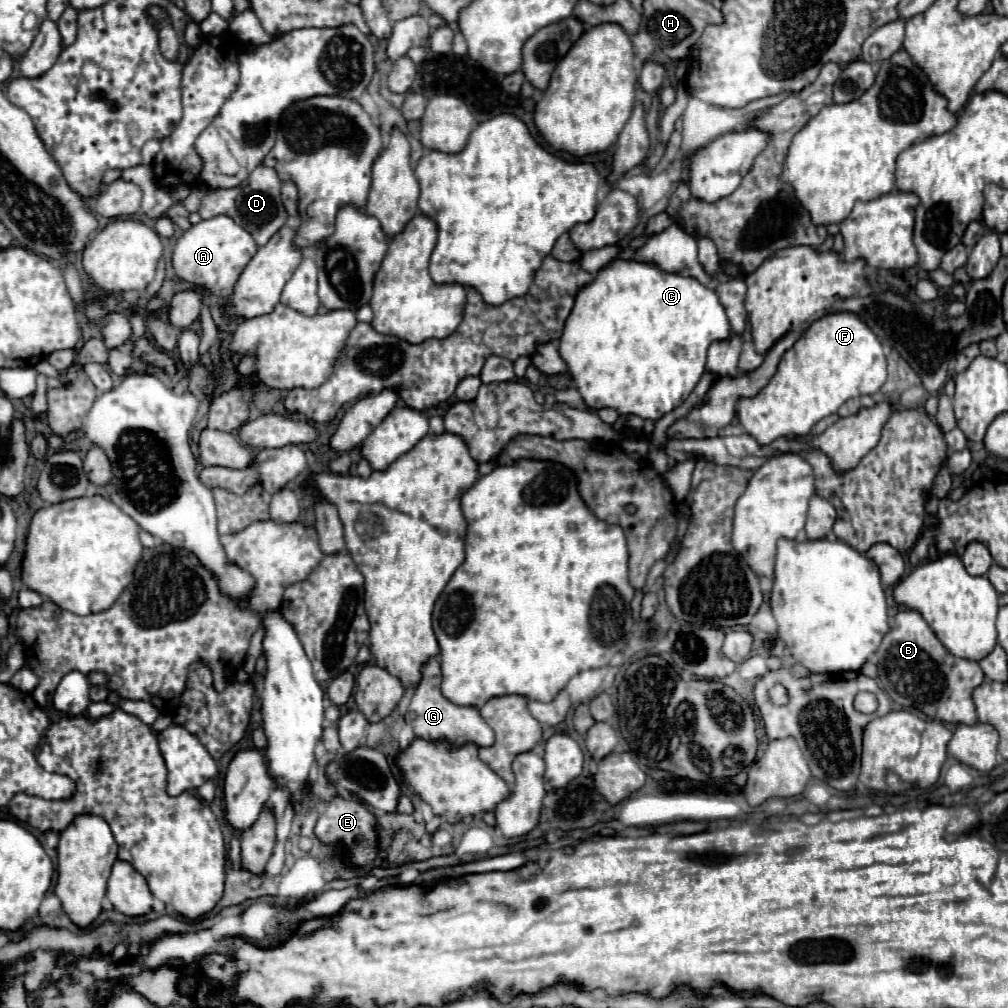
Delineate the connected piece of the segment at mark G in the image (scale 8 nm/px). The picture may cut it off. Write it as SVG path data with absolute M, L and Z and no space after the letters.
M430 657L422 667L422 679L414 691L414 697L406 711L406 723L414 729L416 737L422 739L450 739L456 745L462 743L476 743L478 747L490 747L494 743L494 733L488 727L488 723L480 717L480 711L476 707L460 707L450 703L440 693L440 663L436 657Z

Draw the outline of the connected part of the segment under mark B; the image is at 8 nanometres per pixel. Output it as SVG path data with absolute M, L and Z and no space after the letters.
M914 609L898 611L894 627L884 635L878 655L878 683L892 701L904 709L918 709L930 719L944 723L976 723L972 691L982 685L984 673L978 663L954 657L934 635L930 625Z

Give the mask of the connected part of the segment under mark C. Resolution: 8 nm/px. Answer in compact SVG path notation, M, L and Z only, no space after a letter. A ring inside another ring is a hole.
M612 259L596 273L594 281L584 285L576 295L576 305L566 319L558 347L560 357L566 361L568 371L590 409L612 407L622 415L638 415L656 421L692 393L704 373L710 343L726 339L728 335L730 323L718 293L702 285L696 277L666 273L654 263Z

